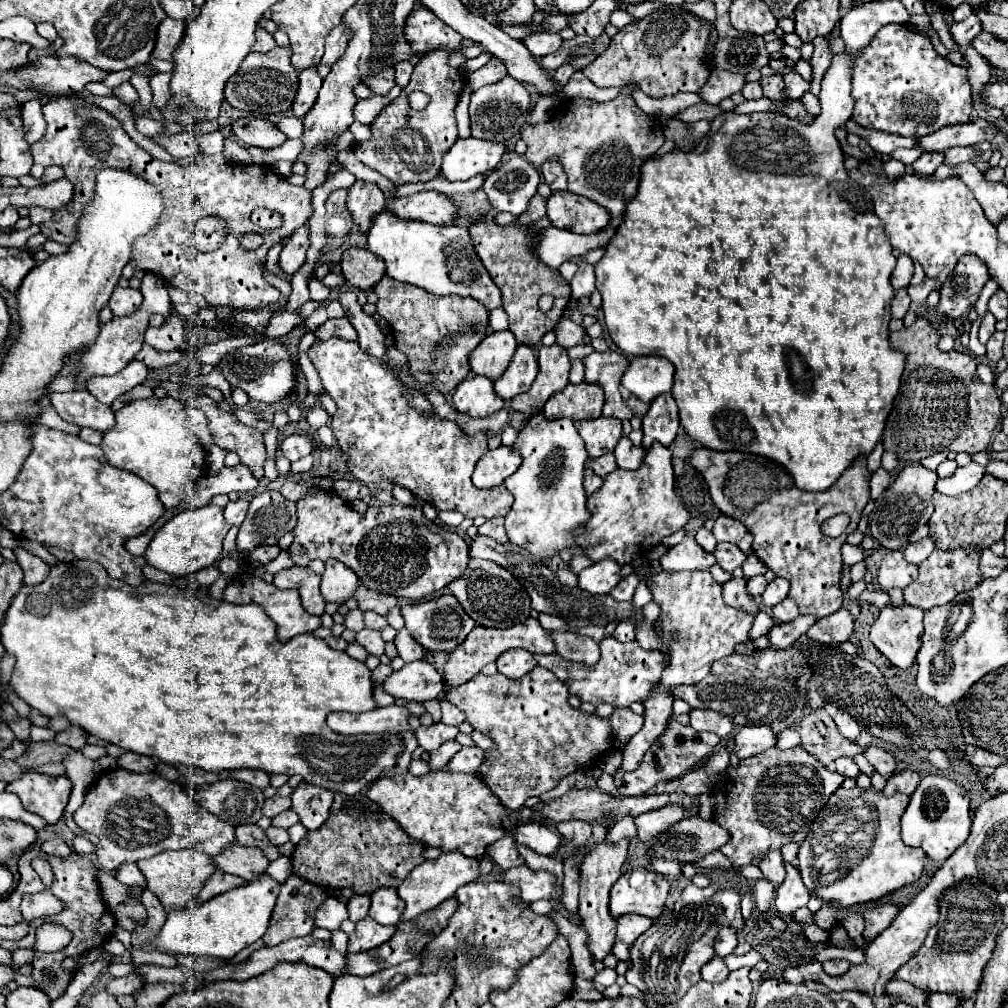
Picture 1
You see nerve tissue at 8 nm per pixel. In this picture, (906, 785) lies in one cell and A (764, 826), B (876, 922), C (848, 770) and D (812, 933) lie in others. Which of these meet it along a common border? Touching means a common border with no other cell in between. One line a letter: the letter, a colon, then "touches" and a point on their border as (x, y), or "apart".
A: apart
B: apart
C: apart
D: apart

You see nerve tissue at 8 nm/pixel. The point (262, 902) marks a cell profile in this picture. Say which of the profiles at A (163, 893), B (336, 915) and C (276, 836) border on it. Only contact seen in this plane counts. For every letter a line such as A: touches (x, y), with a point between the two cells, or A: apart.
A: touches (180, 907)
B: apart
C: apart

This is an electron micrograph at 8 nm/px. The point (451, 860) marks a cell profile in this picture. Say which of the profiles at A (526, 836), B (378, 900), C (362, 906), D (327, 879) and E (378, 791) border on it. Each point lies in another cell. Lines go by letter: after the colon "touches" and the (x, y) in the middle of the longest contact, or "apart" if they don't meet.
A: apart
B: touches (401, 900)
C: apart
D: touches (410, 872)
E: touches (461, 854)

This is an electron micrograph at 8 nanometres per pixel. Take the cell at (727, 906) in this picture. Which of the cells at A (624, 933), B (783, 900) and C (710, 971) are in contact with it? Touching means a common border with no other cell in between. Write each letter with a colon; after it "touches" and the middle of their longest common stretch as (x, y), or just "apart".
A: touches (641, 934)
B: apart
C: touches (703, 965)

